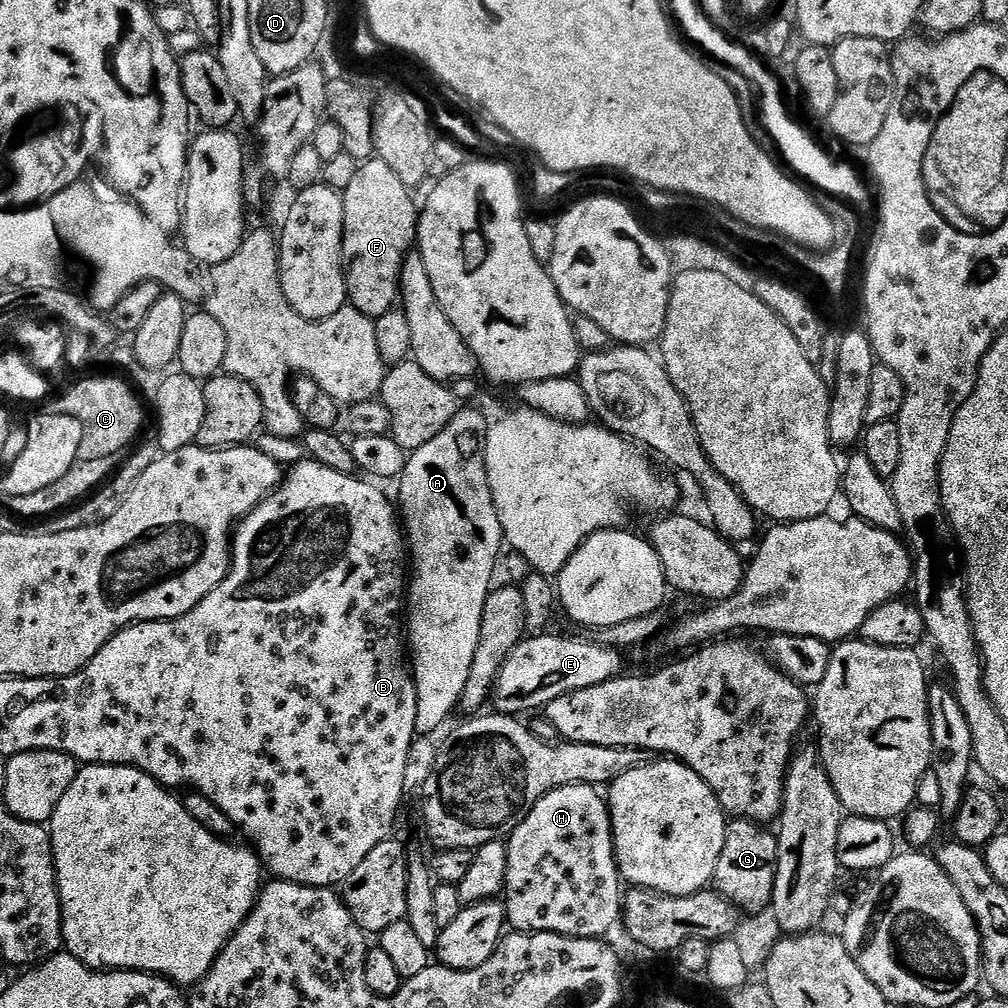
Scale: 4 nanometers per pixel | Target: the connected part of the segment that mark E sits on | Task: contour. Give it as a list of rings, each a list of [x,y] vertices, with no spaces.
[[[532,634],[521,640],[500,668],[492,704],[501,715],[518,716],[520,712],[532,712],[535,708],[547,709],[548,704],[554,702],[554,698],[562,698],[562,694],[586,690],[621,675],[624,660],[617,649],[605,648],[599,642],[591,644],[576,636],[548,635]]]

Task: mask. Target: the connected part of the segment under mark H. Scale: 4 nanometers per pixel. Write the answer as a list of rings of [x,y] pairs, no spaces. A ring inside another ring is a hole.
[[[567,784],[561,788],[555,788],[536,803],[534,810],[530,810],[530,814],[526,814],[523,822],[512,831],[511,836],[507,837],[506,843],[504,840],[495,840],[486,846],[475,849],[474,853],[473,861],[470,862],[470,871],[458,885],[461,901],[465,905],[470,905],[479,904],[482,900],[494,900],[501,895],[499,892],[504,888],[505,897],[503,896],[503,899],[506,901],[506,920],[517,932],[549,932],[559,936],[575,936],[577,940],[599,940],[607,937],[607,932],[615,924],[617,927],[621,923],[622,881],[620,872],[616,869],[616,847],[612,841],[612,815],[608,809],[608,801],[602,795],[599,787],[591,784]]]

